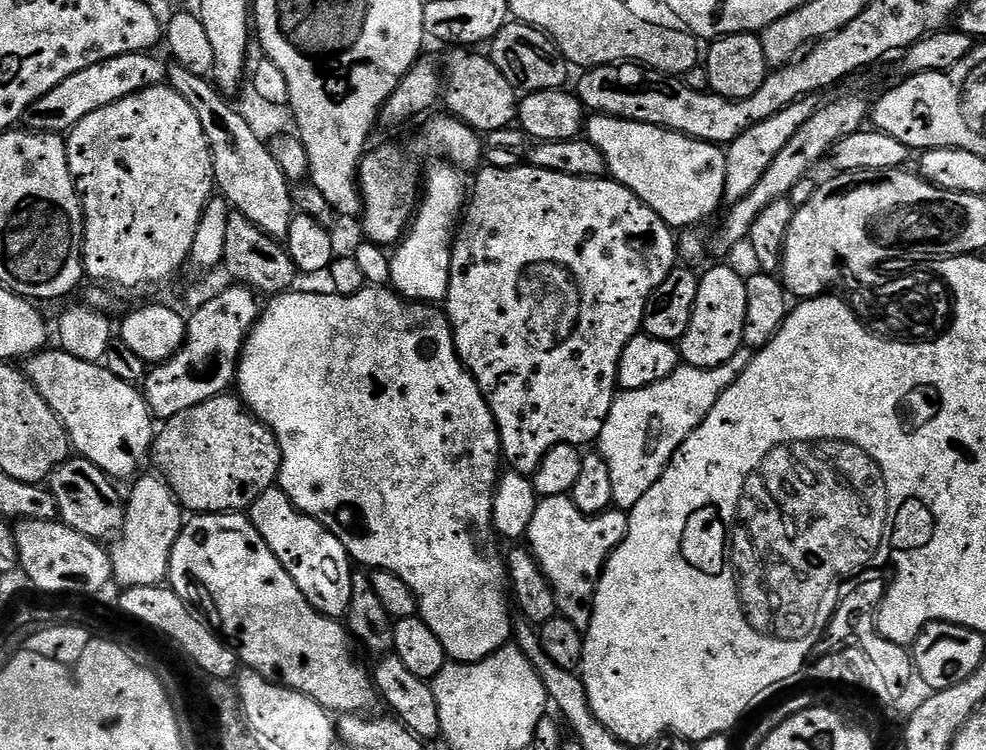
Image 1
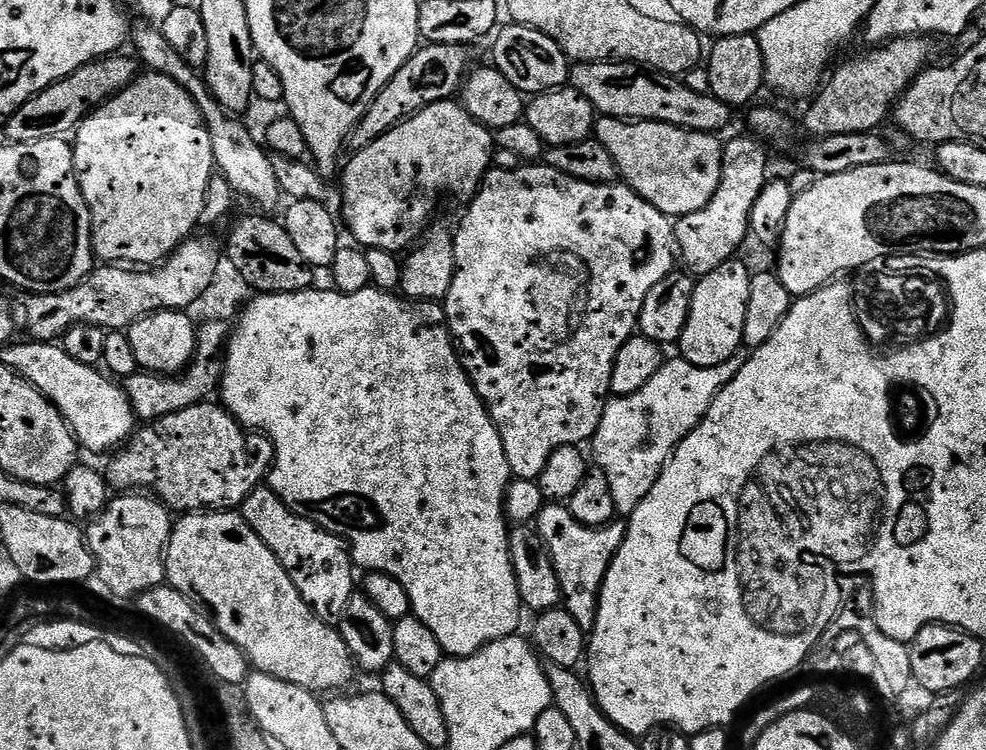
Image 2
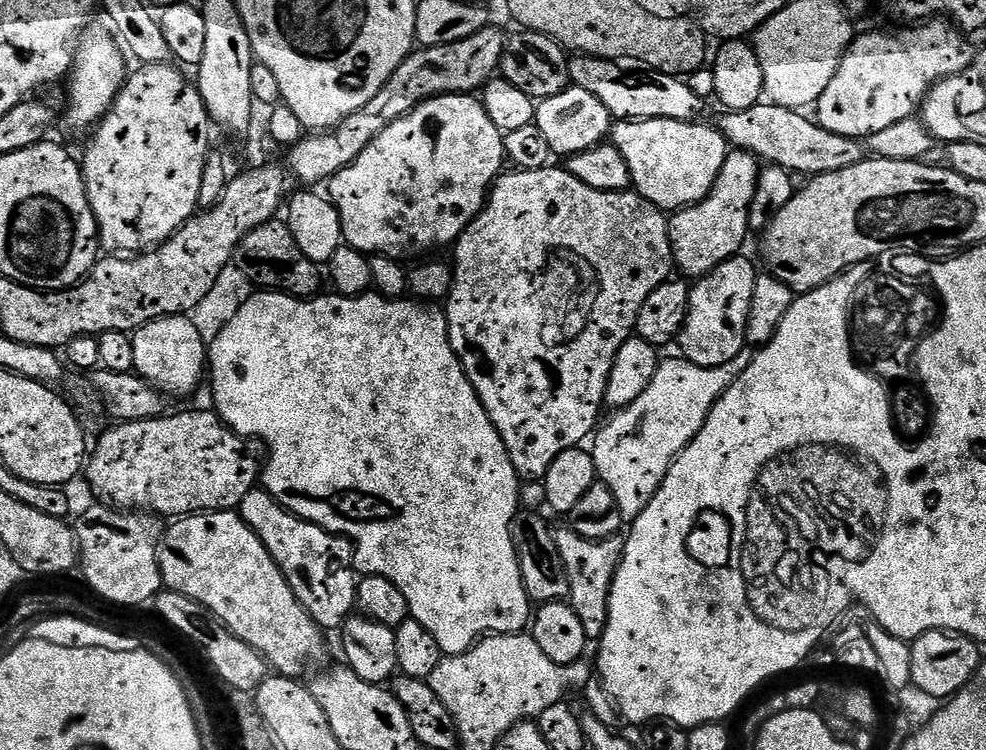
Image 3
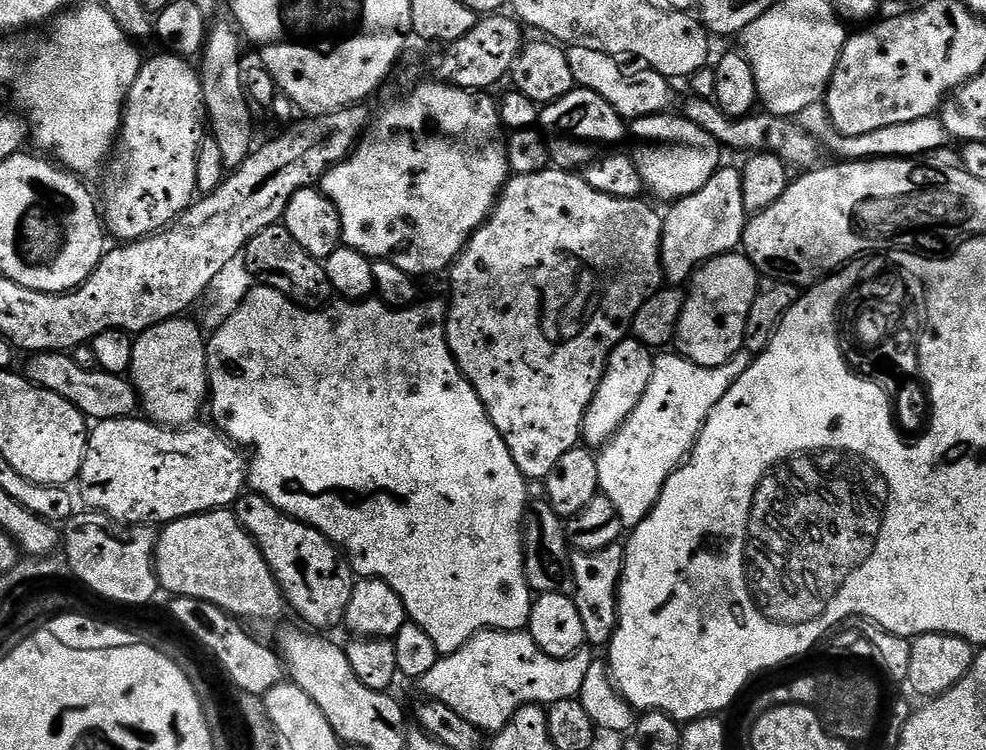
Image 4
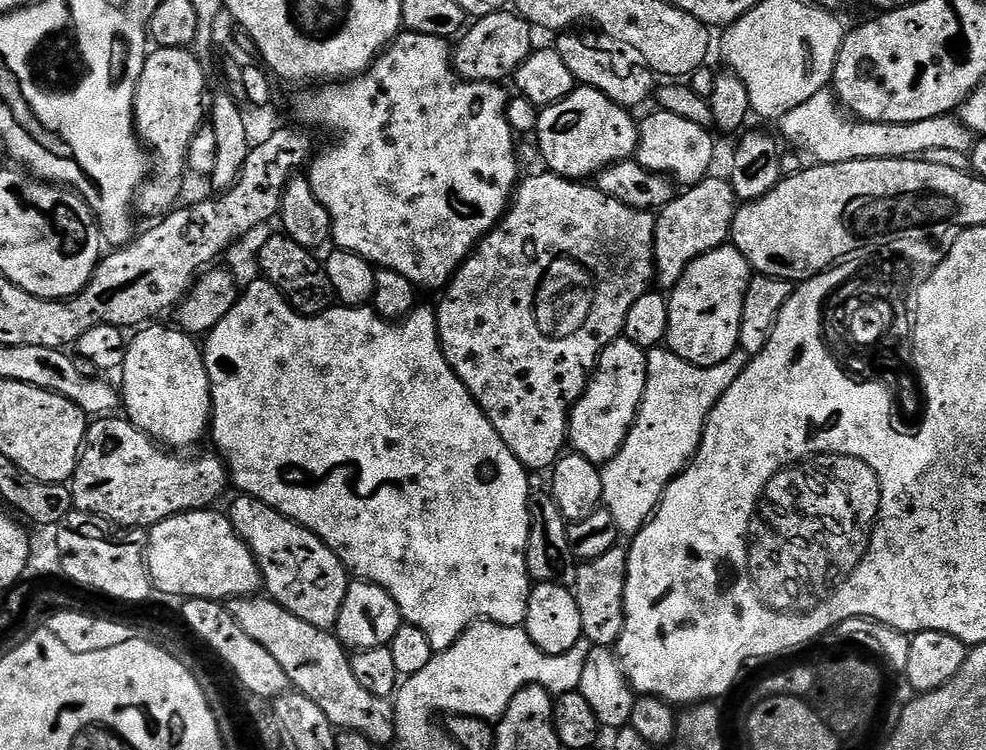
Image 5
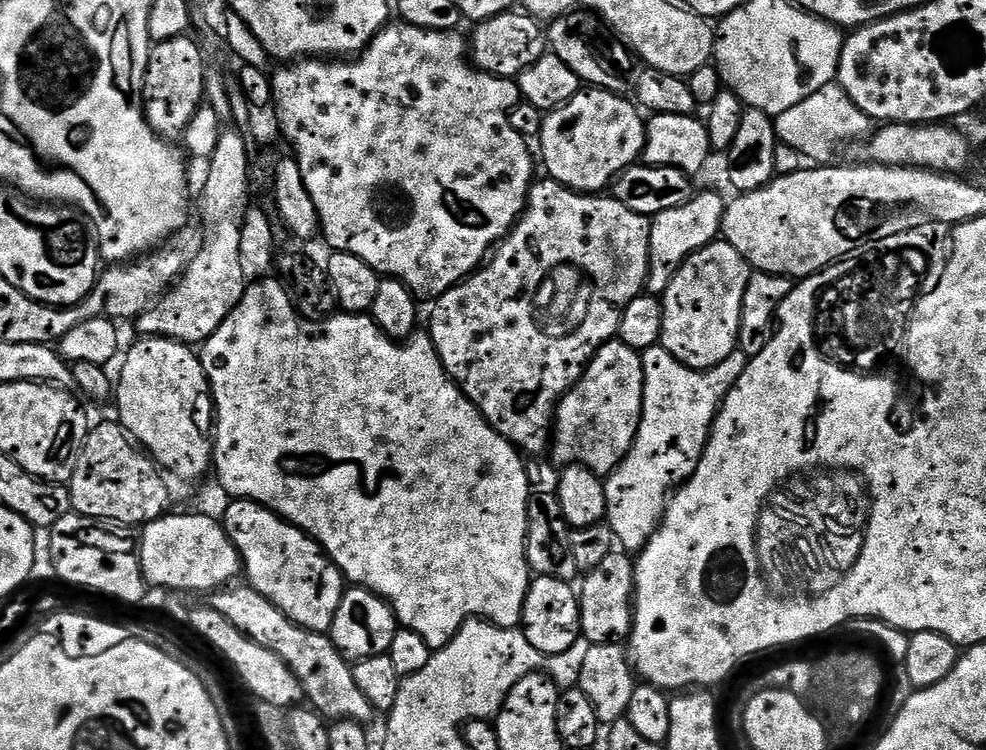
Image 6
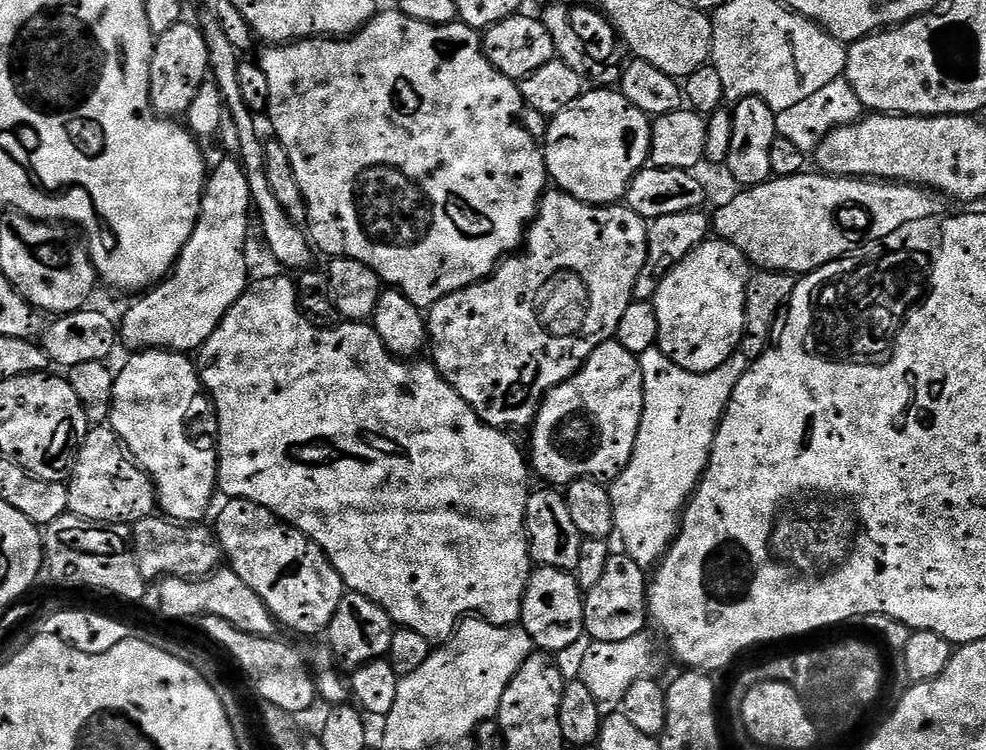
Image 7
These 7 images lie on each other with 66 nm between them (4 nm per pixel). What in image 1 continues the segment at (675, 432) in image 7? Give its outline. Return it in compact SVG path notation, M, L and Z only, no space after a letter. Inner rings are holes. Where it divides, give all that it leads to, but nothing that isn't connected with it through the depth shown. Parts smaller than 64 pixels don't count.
M745 346L736 351L730 362L717 368L695 368L681 363L670 378L654 382L654 386L621 391L617 395L598 441L599 454L606 458L606 466L610 466L615 507L630 510L642 502L646 490L650 490L650 486L654 486L668 469L678 446L682 446L688 435L704 421L706 414L714 410L714 402L718 402L720 395L744 373L746 366L750 366L753 355L753 349Z

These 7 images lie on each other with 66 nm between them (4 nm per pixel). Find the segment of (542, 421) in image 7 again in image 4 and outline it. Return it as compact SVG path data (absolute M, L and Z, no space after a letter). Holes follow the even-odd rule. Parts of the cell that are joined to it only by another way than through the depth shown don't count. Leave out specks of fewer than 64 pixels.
M625 338L608 355L608 365L604 367L604 377L602 382L598 382L598 390L594 394L594 398L584 415L582 440L589 449L599 450L603 448L611 440L612 435L624 425L626 418L630 418L634 406L638 406L638 402L642 402L642 394L646 394L646 386L650 386L650 374L654 374L654 352L653 349L646 347L641 340Z

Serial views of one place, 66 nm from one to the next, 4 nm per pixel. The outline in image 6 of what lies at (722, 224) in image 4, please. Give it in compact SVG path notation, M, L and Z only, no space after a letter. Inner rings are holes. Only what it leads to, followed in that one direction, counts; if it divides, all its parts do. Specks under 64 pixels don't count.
M697 191L690 202L674 206L674 210L662 210L662 214L651 217L648 277L644 283L644 292L647 295L663 297L676 271L693 254L721 235L725 207L725 197L720 197L716 192Z

